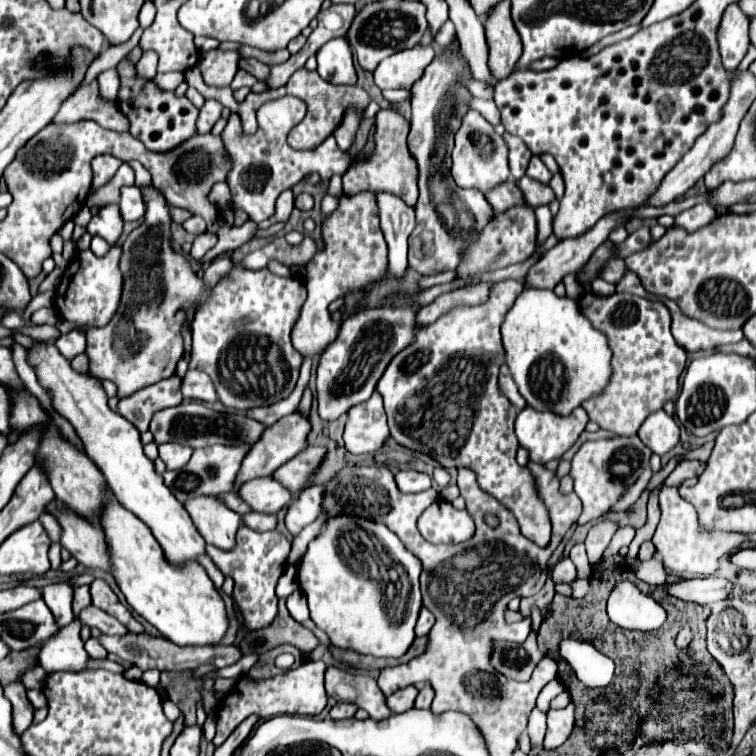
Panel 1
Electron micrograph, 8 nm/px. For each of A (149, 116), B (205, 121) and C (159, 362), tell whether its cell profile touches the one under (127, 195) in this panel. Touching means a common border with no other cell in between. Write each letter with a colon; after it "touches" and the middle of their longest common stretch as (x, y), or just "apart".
A: apart
B: apart
C: touches (145, 204)

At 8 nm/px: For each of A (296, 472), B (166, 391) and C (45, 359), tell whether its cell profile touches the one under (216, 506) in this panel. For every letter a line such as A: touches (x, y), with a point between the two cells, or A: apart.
A: apart
B: apart
C: touches (194, 524)

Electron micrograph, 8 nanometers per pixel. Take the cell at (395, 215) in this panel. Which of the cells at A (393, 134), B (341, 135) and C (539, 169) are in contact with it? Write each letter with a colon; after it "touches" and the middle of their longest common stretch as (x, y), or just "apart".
A: touches (396, 196)
B: apart
C: apart

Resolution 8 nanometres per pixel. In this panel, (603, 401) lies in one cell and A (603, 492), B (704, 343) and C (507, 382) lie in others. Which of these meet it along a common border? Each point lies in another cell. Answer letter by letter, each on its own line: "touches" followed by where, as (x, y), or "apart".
A: touches (625, 436)
B: touches (670, 325)
C: apart

